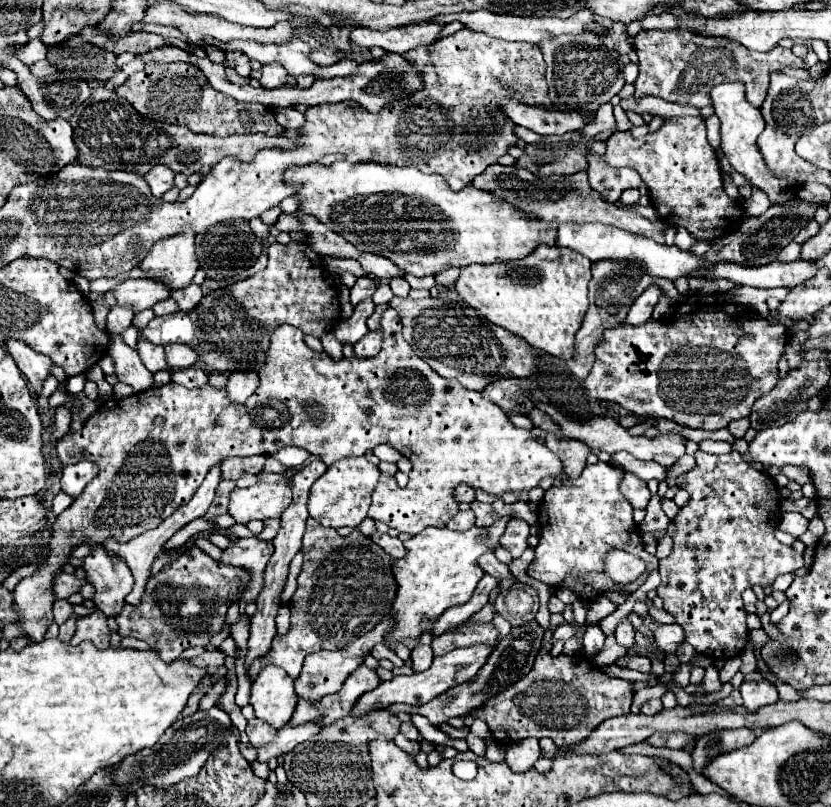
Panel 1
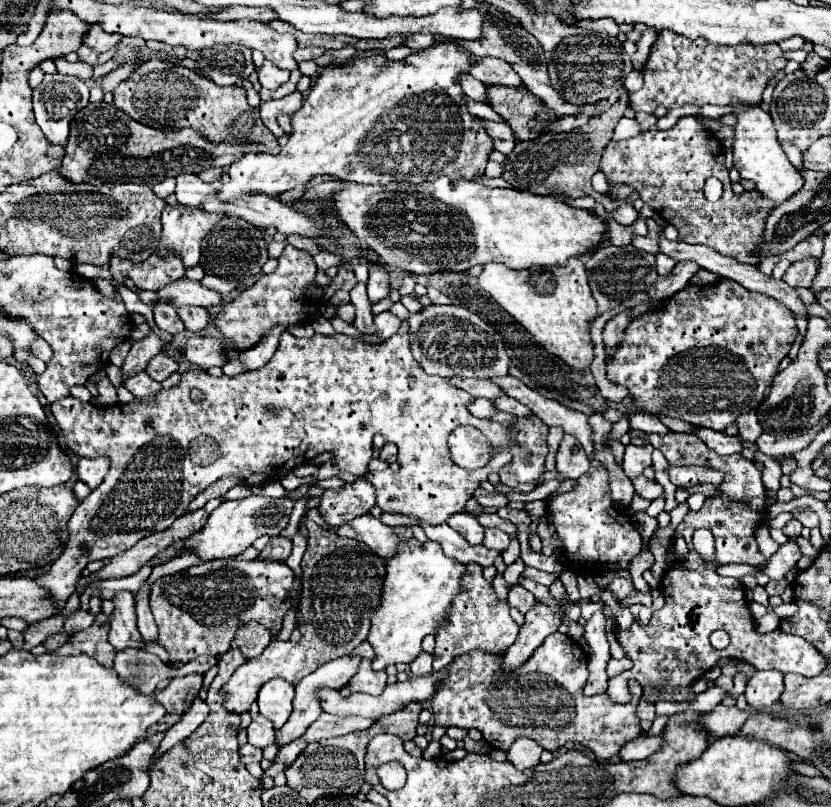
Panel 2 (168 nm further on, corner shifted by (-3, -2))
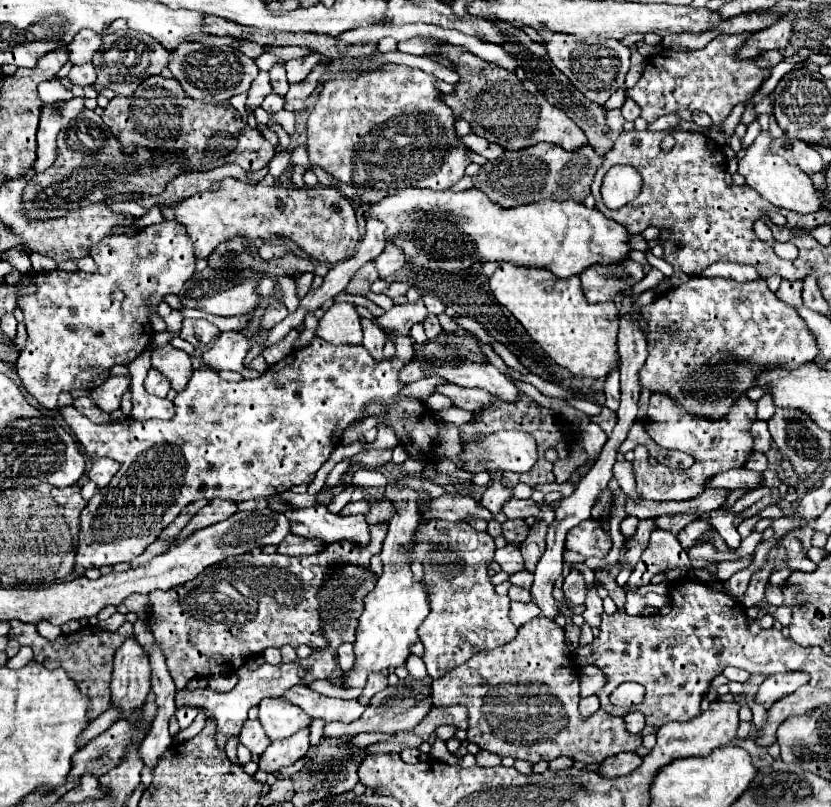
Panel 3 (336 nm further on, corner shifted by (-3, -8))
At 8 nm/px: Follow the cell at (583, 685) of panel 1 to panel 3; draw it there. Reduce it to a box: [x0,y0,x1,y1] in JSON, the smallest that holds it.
[432,616,642,764]

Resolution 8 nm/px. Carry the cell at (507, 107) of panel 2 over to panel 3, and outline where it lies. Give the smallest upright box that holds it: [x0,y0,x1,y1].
[434,42,588,150]

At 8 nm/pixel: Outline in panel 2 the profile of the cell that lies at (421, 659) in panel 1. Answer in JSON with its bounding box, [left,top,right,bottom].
[410,652,432,676]

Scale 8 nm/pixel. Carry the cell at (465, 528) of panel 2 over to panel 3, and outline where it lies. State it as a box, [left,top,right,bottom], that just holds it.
[410,520,518,678]

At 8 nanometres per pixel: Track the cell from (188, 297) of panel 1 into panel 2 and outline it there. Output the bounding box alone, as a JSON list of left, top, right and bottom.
[178,306,210,332]

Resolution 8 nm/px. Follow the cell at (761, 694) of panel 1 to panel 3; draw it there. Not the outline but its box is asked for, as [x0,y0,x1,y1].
[756,672,810,708]

